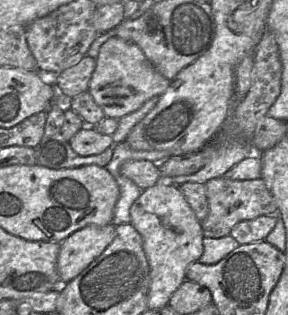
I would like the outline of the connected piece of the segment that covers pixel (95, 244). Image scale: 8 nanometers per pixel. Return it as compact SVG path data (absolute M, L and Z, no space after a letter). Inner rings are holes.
M88 225L68 236L60 243L57 270L60 285L77 277L110 245L116 226Z

